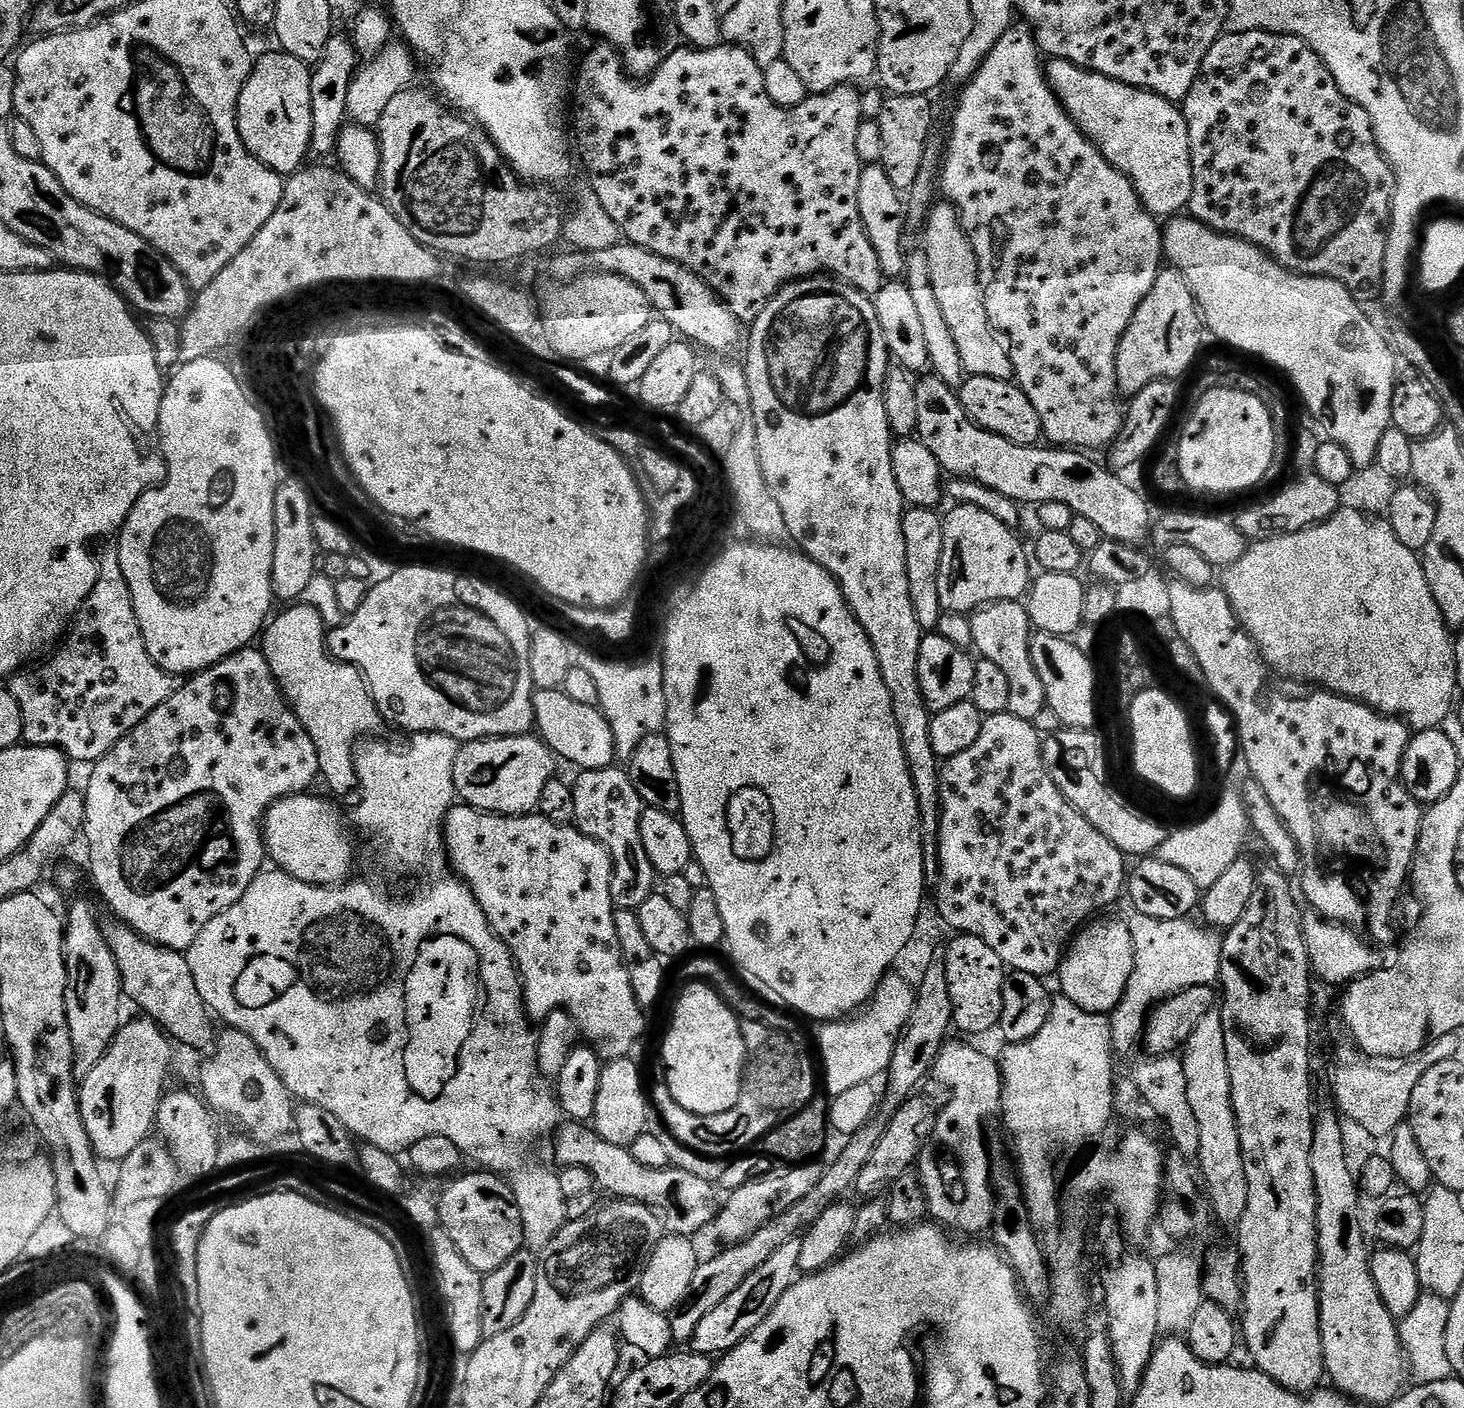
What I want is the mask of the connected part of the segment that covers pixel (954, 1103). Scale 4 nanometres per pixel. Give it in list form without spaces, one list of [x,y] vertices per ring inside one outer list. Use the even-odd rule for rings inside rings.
[[[953,1042],[945,1043],[943,1050],[938,1054],[936,1063],[934,1065],[934,1077],[940,1084],[945,1084],[948,1087],[948,1101],[944,1104],[944,1109],[939,1109],[938,1115],[931,1121],[930,1133],[932,1137],[927,1137],[926,1143],[921,1147],[920,1159],[918,1161],[918,1175],[922,1186],[924,1187],[924,1193],[928,1199],[928,1210],[931,1219],[935,1223],[943,1226],[945,1229],[951,1230],[953,1233],[965,1232],[965,1237],[976,1238],[979,1232],[984,1232],[993,1227],[996,1218],[996,1195],[992,1193],[992,1166],[994,1163],[993,1157],[988,1157],[988,1144],[984,1141],[984,1123],[987,1122],[991,1116],[994,1118],[1000,1116],[1000,1099],[1002,1098],[1002,1078],[1000,1077],[1000,1066],[995,1059],[992,1060],[984,1052],[979,1052],[972,1044],[952,1044]]]

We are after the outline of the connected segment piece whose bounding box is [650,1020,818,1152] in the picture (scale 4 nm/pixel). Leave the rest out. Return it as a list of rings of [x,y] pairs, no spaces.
[[[749,1020],[743,1021],[740,1029],[748,1058],[738,1102],[734,1102],[730,1110],[722,1114],[699,1116],[678,1106],[667,1083],[660,1082],[650,1088],[650,1104],[655,1115],[656,1112],[660,1115],[659,1123],[671,1125],[672,1131],[676,1132],[680,1139],[700,1148],[701,1151],[728,1151],[728,1148],[739,1147],[739,1144],[747,1143],[754,1136],[760,1141],[763,1140],[769,1131],[811,1103],[818,1092],[817,1069],[816,1072],[812,1069],[811,1058],[791,1040],[793,1037],[789,1033],[766,1026],[762,1022]]]

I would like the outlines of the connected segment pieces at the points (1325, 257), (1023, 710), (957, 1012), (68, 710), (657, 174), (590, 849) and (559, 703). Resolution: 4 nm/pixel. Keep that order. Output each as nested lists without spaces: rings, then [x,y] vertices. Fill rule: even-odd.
[[[1229,31],[1227,34],[1220,36],[1214,42],[1214,46],[1210,46],[1210,50],[1206,54],[1206,58],[1202,58],[1202,66],[1198,70],[1198,78],[1194,78],[1194,86],[1190,86],[1190,94],[1186,94],[1186,98],[1182,101],[1182,111],[1184,121],[1186,122],[1186,130],[1190,134],[1190,158],[1192,159],[1192,193],[1190,194],[1190,202],[1187,211],[1192,219],[1202,222],[1208,228],[1214,229],[1227,236],[1236,236],[1239,240],[1250,242],[1254,247],[1261,248],[1267,252],[1276,263],[1281,264],[1288,271],[1297,273],[1301,276],[1328,276],[1332,280],[1337,280],[1343,284],[1357,301],[1372,300],[1375,296],[1381,295],[1384,287],[1384,275],[1382,274],[1382,262],[1386,262],[1386,242],[1388,241],[1388,220],[1392,216],[1392,195],[1396,189],[1396,176],[1389,166],[1388,160],[1384,156],[1384,152],[1378,146],[1376,135],[1372,129],[1370,122],[1370,114],[1366,114],[1366,110],[1362,110],[1362,106],[1358,106],[1354,102],[1350,102],[1350,98],[1346,98],[1346,94],[1342,94],[1342,90],[1338,90],[1338,82],[1334,82],[1334,78],[1330,74],[1330,70],[1322,62],[1322,58],[1309,48],[1308,44],[1297,36],[1287,36],[1285,32],[1234,32]]]
[[[999,600],[971,613],[970,619],[974,630],[972,648],[977,653],[980,651],[979,655],[983,659],[996,663],[1006,673],[1010,685],[1010,706],[1007,712],[1014,714],[1014,718],[1035,722],[1038,714],[1048,707],[1048,699],[1046,686],[1042,686],[1042,678],[1038,678],[1038,670],[1034,670],[1034,662],[1030,658],[1034,629],[1027,607],[1018,600]]]
[[[956,934],[946,944],[943,953],[946,966],[946,982],[950,982],[950,1002],[952,1003],[952,1022],[958,1029],[980,1036],[997,1027],[1002,1014],[1002,990],[1006,966],[982,938]]]
[[[112,550],[104,557],[101,555],[98,563],[100,565],[98,582],[94,582],[94,590],[90,590],[90,598],[86,598],[86,602],[82,602],[80,611],[77,612],[75,620],[70,625],[66,639],[55,649],[54,655],[48,658],[53,658],[53,660],[45,659],[39,666],[21,670],[10,680],[10,691],[14,694],[14,699],[18,701],[18,706],[22,706],[23,743],[34,748],[59,748],[69,761],[76,763],[77,760],[78,763],[85,764],[85,766],[91,766],[106,754],[110,754],[110,750],[114,750],[114,746],[118,746],[118,742],[122,742],[122,738],[126,738],[126,734],[130,734],[130,730],[134,730],[134,726],[138,726],[146,717],[154,714],[154,710],[158,710],[158,706],[162,706],[162,702],[169,700],[180,689],[182,683],[181,677],[162,670],[162,666],[158,666],[158,662],[154,662],[154,658],[150,658],[150,650],[146,650],[146,642],[142,638],[142,630],[138,626],[138,618],[134,614],[134,598],[130,598],[130,586],[126,582],[126,574],[122,574],[119,551]]]
[[[596,42],[585,54],[584,61],[581,64],[579,61],[578,71],[574,76],[574,148],[578,153],[579,163],[580,160],[584,163],[584,172],[588,175],[589,186],[592,187],[589,188],[591,195],[596,197],[602,210],[606,210],[606,214],[614,218],[620,228],[621,237],[627,243],[642,246],[654,254],[662,254],[662,258],[670,258],[670,262],[678,262],[698,274],[742,322],[756,320],[766,302],[774,298],[779,288],[792,280],[800,280],[803,276],[831,274],[837,280],[845,280],[859,292],[876,297],[882,290],[886,277],[878,262],[878,254],[874,254],[874,246],[870,246],[862,214],[858,214],[858,178],[862,165],[854,141],[862,119],[860,92],[851,84],[843,84],[829,92],[810,94],[793,108],[780,108],[766,94],[762,65],[753,58],[748,49],[739,46],[716,47],[677,47],[676,51],[665,58],[662,66],[658,66],[658,70],[643,82],[629,75],[616,48],[603,42]]]
[[[453,806],[444,820],[444,846],[446,856],[452,859],[452,868],[457,877],[467,884],[474,894],[474,898],[482,906],[486,918],[490,922],[492,932],[510,950],[510,954],[516,959],[516,969],[520,972],[520,979],[524,986],[524,1006],[533,1021],[543,1022],[551,1012],[569,1012],[576,1019],[576,1025],[580,1028],[581,1037],[597,1054],[605,1061],[619,1060],[627,1057],[628,1052],[640,1040],[644,1032],[645,1009],[641,1008],[638,998],[634,998],[634,986],[630,986],[630,974],[624,965],[622,950],[618,942],[618,930],[614,930],[614,918],[616,917],[612,895],[610,894],[610,882],[612,881],[612,859],[610,854],[596,840],[584,836],[575,826],[567,824],[555,824],[550,818],[539,814],[525,814],[522,816],[498,816],[490,812],[479,812],[477,808],[467,806]]]
[[[559,688],[537,691],[533,695],[532,705],[536,719],[535,731],[544,745],[552,751],[553,756],[561,761],[569,760],[576,770],[585,772],[611,768],[617,763],[618,745],[614,738],[614,730],[599,707],[574,702],[570,694]]]

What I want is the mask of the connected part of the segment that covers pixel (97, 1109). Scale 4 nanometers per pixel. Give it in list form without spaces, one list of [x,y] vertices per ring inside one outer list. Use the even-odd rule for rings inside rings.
[[[147,1018],[132,1020],[123,1025],[116,1037],[112,1039],[112,1044],[106,1050],[102,1062],[94,1066],[87,1076],[83,1077],[79,1085],[80,1113],[82,1122],[86,1126],[86,1134],[90,1138],[92,1148],[101,1161],[113,1160],[119,1162],[125,1160],[143,1140],[149,1139],[156,1123],[156,1111],[160,1105],[160,1099],[164,1097],[168,1080],[168,1071],[172,1068],[172,1048],[173,1041],[167,1032]]]

